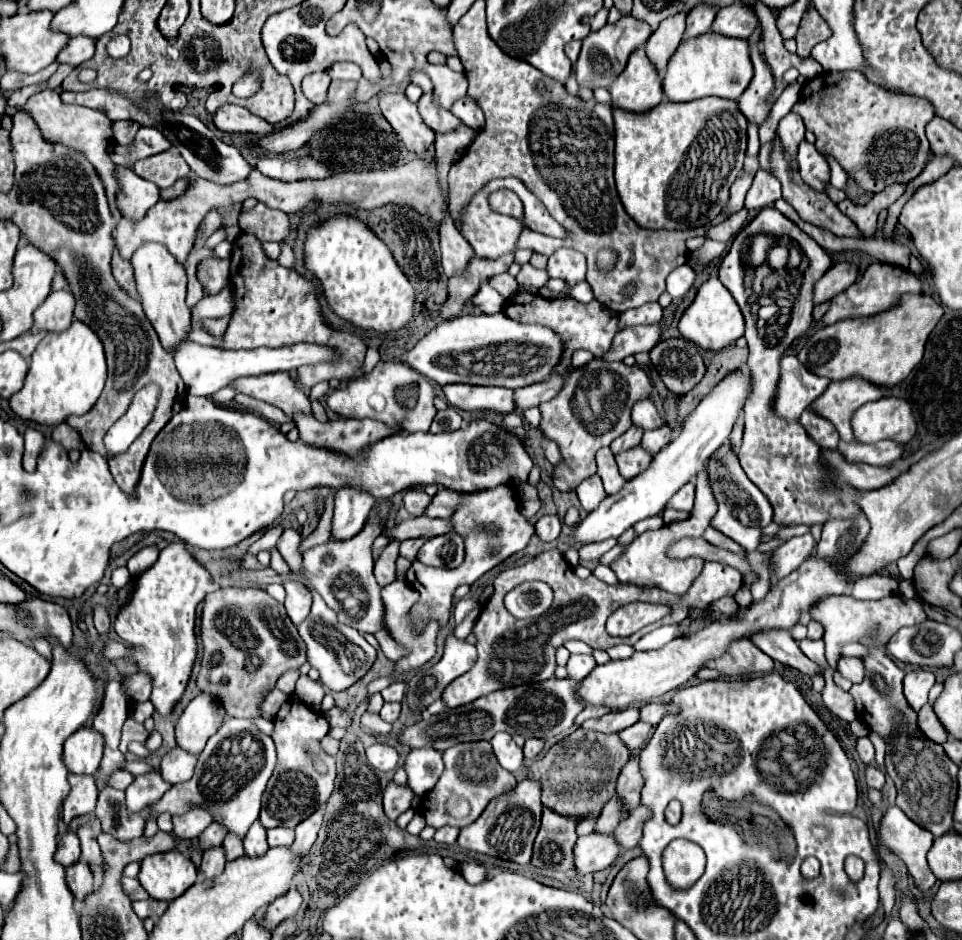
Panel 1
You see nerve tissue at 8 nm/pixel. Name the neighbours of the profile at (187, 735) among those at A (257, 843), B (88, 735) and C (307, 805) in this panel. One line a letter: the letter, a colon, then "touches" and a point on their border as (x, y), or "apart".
A: apart
B: apart
C: apart

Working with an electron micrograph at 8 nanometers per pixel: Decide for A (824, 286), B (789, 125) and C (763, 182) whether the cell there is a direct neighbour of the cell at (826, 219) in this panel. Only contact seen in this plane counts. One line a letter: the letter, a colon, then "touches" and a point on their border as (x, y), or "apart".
A: apart
B: touches (784, 151)
C: touches (779, 182)

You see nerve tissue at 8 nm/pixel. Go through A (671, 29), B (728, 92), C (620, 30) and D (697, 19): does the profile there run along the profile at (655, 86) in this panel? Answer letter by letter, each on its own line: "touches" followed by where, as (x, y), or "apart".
A: touches (650, 62)
B: touches (662, 88)
C: touches (625, 65)
D: apart

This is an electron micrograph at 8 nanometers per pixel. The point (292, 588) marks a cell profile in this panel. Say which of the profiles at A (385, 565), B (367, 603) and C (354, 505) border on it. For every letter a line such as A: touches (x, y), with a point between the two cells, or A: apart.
A: apart
B: touches (306, 585)
C: apart

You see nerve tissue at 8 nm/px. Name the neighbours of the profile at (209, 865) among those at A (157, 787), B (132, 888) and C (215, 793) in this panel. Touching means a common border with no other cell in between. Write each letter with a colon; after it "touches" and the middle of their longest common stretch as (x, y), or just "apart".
A: apart
B: apart
C: apart

